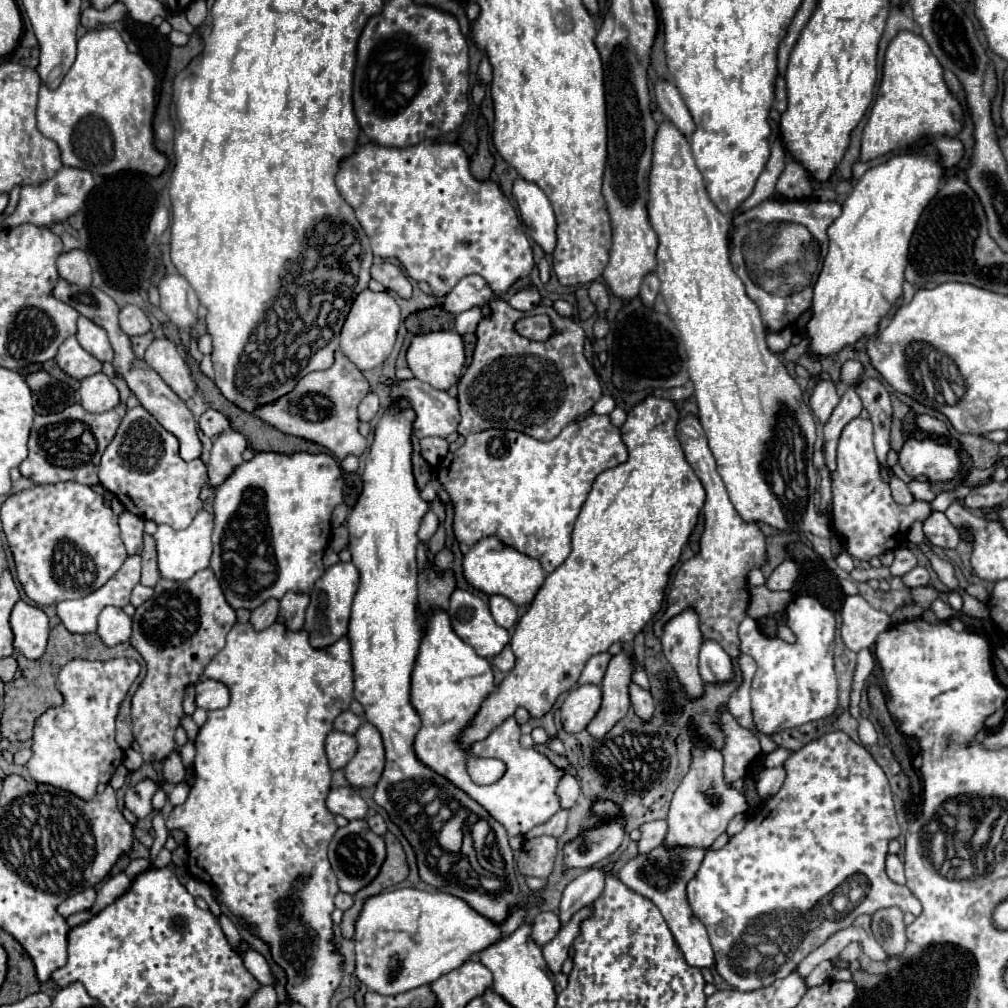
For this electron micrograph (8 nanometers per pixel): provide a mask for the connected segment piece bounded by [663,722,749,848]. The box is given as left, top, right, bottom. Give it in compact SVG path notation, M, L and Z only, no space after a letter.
M689 724L689 734L693 738L691 748L691 768L677 786L669 814L667 814L667 834L663 846L687 846L687 848L709 848L719 834L725 832L729 820L749 808L747 798L733 786L727 786L723 778L723 754L713 742L697 734L695 724Z

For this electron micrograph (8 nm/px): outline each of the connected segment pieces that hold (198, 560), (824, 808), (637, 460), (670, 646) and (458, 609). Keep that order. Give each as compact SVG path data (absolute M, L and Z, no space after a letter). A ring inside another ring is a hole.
M201 510L195 520L191 522L189 528L185 530L173 530L171 526L161 524L159 530L155 532L155 542L157 542L157 554L159 554L159 572L161 578L167 580L187 580L195 572L209 568L209 558L211 558L211 530L213 530L213 516L205 510Z
M831 732L821 736L815 742L809 742L807 746L803 746L799 752L791 754L785 760L785 770L787 770L787 778L781 786L781 790L771 796L767 802L767 808L763 808L755 820L749 820L747 826L735 834L729 844L721 850L707 850L701 866L699 866L699 874L695 874L695 878L691 878L691 882L687 884L687 902L693 910L693 914L703 922L703 926L709 932L709 940L715 952L715 968L719 972L719 976L731 984L733 988L741 990L741 992L749 992L749 990L759 990L759 988L767 988L771 986L777 978L785 978L787 974L795 972L795 968L799 966L799 962L809 956L815 948L819 948L821 944L825 944L835 932L849 928L853 924L853 920L859 914L871 914L871 902L879 902L877 908L889 908L889 906L897 906L903 912L911 912L911 914L919 914L921 912L921 902L913 896L913 892L907 886L895 884L889 880L887 872L885 872L885 856L887 856L887 844L891 838L899 836L899 824L895 818L895 808L893 808L893 798L891 798L891 788L889 782L885 778L885 772L877 766L877 762L871 758L871 754L855 744L845 732ZM839 884L845 884L841 888L841 894L845 896L845 906L843 908L835 908L833 906L833 898L835 898L835 888Z
M647 396L627 414L625 424L621 426L621 438L627 446L629 458L615 468L603 470L595 478L593 488L581 508L581 520L577 520L573 528L573 550L569 558L545 578L533 604L517 622L509 644L517 664L501 682L497 692L483 702L473 724L465 730L465 746L483 740L507 716L513 716L517 706L527 708L535 718L549 712L557 696L577 684L591 656L607 652L613 642L629 646L635 634L659 612L671 568L679 562L681 550L687 544L697 524L697 516L705 504L703 484L685 460L679 444L675 432L677 420L679 410L675 404L655 396Z
M685 610L671 618L661 636L663 654L671 662L675 674L679 674L679 682L683 682L683 690L687 690L687 698L703 696L703 680L699 674L699 646L703 644L703 636L699 632L699 618L693 610Z
M455 588L447 614L455 634L483 658L495 658L509 644L509 632L495 624L489 606L467 590Z

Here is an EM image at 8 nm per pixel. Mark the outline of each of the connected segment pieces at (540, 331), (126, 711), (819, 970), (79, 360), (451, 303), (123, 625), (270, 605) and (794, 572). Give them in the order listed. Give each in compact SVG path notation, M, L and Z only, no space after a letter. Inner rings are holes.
M541 314L541 316L527 316L515 322L515 332L529 338L529 340L539 340L545 342L555 334L555 328L551 326L551 318Z
M131 694L121 704L119 716L117 716L117 742L123 750L131 748L133 734L131 734Z
M821 962L807 978L805 978L805 984L807 988L815 988L815 986L821 986L829 980L829 974L833 970L833 964L831 962Z
M75 336L67 338L59 346L55 362L57 362L57 366L63 372L67 372L69 376L73 376L75 380L83 380L87 376L93 376L93 374L101 372L101 368L103 368L103 364L95 356L91 356L89 352L85 352L81 348L81 344L77 342Z
M469 274L469 276L461 278L459 284L447 294L443 306L445 306L445 310L459 314L473 306L483 306L491 298L493 298L493 292L487 286L487 282L477 274Z
M107 606L99 614L97 634L107 646L117 646L121 642L127 642L131 636L131 618L121 608Z
M269 598L265 604L261 604L251 612L251 624L255 626L255 630L265 630L277 620L277 616L279 616L279 600Z
M785 560L767 578L767 588L769 590L791 590L793 582L797 580L797 576L799 576L797 564L793 560Z

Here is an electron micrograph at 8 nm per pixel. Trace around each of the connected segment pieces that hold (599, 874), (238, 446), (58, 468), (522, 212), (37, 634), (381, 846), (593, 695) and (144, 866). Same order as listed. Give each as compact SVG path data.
M593 866L567 884L567 888L563 890L561 906L559 906L561 924L565 924L579 908L583 908L583 906L595 902L595 898L599 898L599 894L603 892L603 882L607 876L609 874L605 868Z
M227 430L215 438L209 460L209 486L203 488L201 500L207 500L213 488L217 488L235 470L235 466L243 462L241 454L245 446L247 438L243 438L243 434L239 434L237 430Z
M119 376L113 379L113 383L119 390L121 406L113 408L111 412L91 414L83 410L81 404L71 404L63 412L35 416L35 424L29 436L29 456L19 464L19 472L23 478L33 480L35 484L55 484L65 480L75 480L87 486L99 484L99 460L127 413L126 401L131 395L127 384Z
M517 178L513 184L513 198L516 200L517 210L527 234L545 250L553 252L555 248L555 214L545 196L545 192L527 182Z
M19 600L11 612L11 628L17 654L33 660L43 656L49 636L49 618L41 608Z
M351 820L347 826L339 828L329 844L329 860L333 866L333 872L339 880L341 892L355 894L363 886L367 886L379 872L383 860L385 860L385 842L381 836L373 834L365 820Z
M593 684L579 686L569 692L561 706L561 724L569 734L581 732L601 706L601 688Z
M133 859L126 868L126 875L133 881L136 878L135 876L147 870L150 864L151 861L149 859Z

